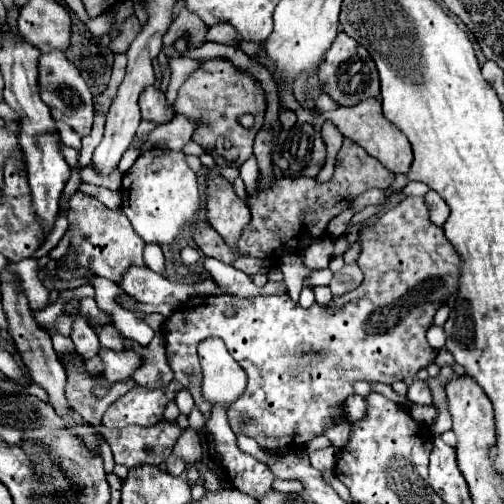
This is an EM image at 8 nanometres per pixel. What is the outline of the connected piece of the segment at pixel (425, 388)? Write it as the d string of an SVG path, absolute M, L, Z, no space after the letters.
M415 380L411 386L409 386L409 392L407 392L409 400L415 402L415 404L423 404L423 406L429 406L433 404L433 394L431 394L431 388L427 382L423 380Z

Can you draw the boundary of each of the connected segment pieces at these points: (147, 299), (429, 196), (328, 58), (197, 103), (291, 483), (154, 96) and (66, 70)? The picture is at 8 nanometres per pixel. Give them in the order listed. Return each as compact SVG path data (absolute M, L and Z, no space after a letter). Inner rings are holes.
M147 266L129 268L125 276L117 282L125 294L129 294L137 302L145 304L171 304L177 306L195 296L207 294L229 294L223 292L213 280L205 280L203 284L187 284L187 282L173 282L165 276L149 270Z
M431 190L423 196L423 200L425 200L427 208L429 208L431 222L437 224L437 226L443 226L445 220L447 220L447 216L449 216L449 206L445 204L445 200L437 192L431 192Z
M345 32L337 34L317 72L323 92L329 94L339 106L355 106L367 98L379 96L379 74L375 62L371 60L369 52L359 42L349 38Z
M211 58L201 60L199 68L185 80L185 84L179 90L175 110L177 114L189 116L191 120L201 120L203 126L193 134L193 140L201 146L215 146L215 140L223 136L233 146L241 150L239 160L233 164L243 164L253 154L253 140L255 134L263 126L263 114L265 114L265 94L261 88L257 88L257 82L251 76L245 76L243 72L237 72L237 68L227 58ZM245 112L255 116L253 128L243 128L237 118Z
M275 480L273 488L279 492L301 492L303 486L297 480Z
M149 86L141 92L139 108L141 108L143 120L163 124L163 122L169 122L173 118L173 112L169 110L167 100L165 100L165 94L161 90L157 90L155 86Z
M49 52L41 54L39 58L39 88L41 100L49 106L51 116L69 124L79 136L87 136L93 126L93 96L87 90L85 80L77 72L77 68L65 58L63 52Z

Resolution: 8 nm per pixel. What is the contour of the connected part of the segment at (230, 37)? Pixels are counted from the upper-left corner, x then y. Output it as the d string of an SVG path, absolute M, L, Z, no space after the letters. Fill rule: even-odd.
M227 23L217 24L209 28L206 42L216 42L226 45L238 44L241 40L240 35L233 26Z

